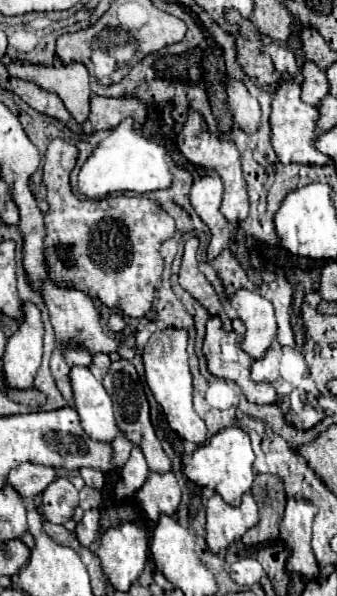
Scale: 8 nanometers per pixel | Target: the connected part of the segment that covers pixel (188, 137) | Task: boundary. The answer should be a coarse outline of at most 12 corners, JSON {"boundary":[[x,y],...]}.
{"boundary":[[189,109],[179,151],[223,181],[221,213],[239,223],[249,213],[241,153],[213,137]]}

